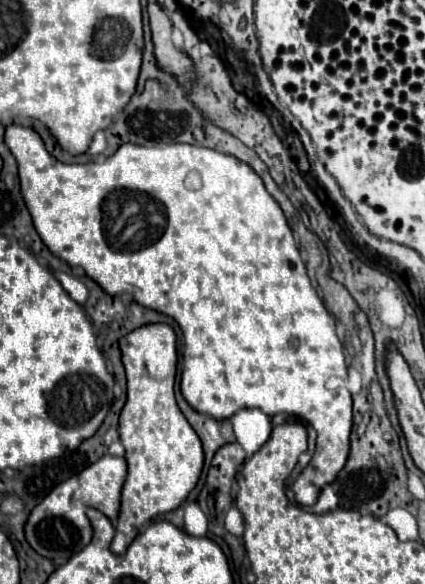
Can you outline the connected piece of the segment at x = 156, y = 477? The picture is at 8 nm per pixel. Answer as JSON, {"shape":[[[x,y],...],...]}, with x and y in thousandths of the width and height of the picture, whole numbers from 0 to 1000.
{"shape":[[[362,553],[301,570],[278,584],[296,632],[296,690],[282,704],[278,741],[296,769],[301,810],[287,834],[282,882],[264,947],[292,950],[325,909],[367,882],[414,872],[466,827],[480,779],[475,762],[409,683],[414,652],[414,570],[400,557]]]}

